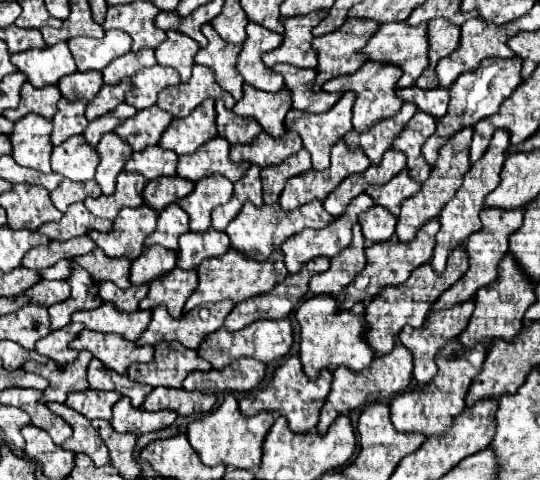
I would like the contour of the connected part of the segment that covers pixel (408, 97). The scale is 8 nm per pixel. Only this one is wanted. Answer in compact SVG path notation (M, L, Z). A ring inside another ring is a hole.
M406 87L398 89L398 97L402 97L406 103L416 103L420 111L426 111L428 115L434 115L440 119L448 111L448 89L420 89L420 87Z

